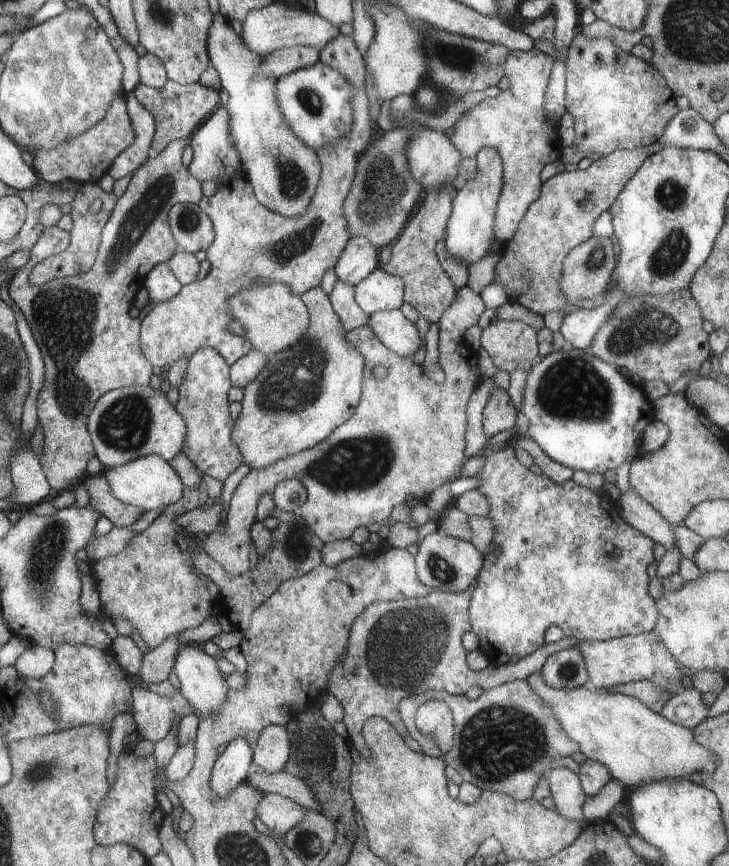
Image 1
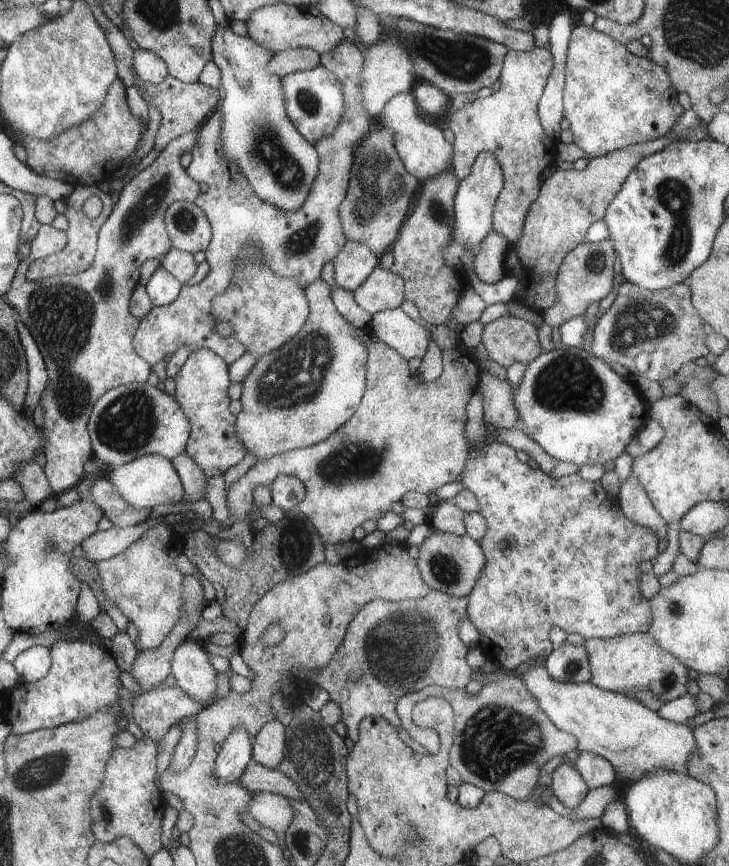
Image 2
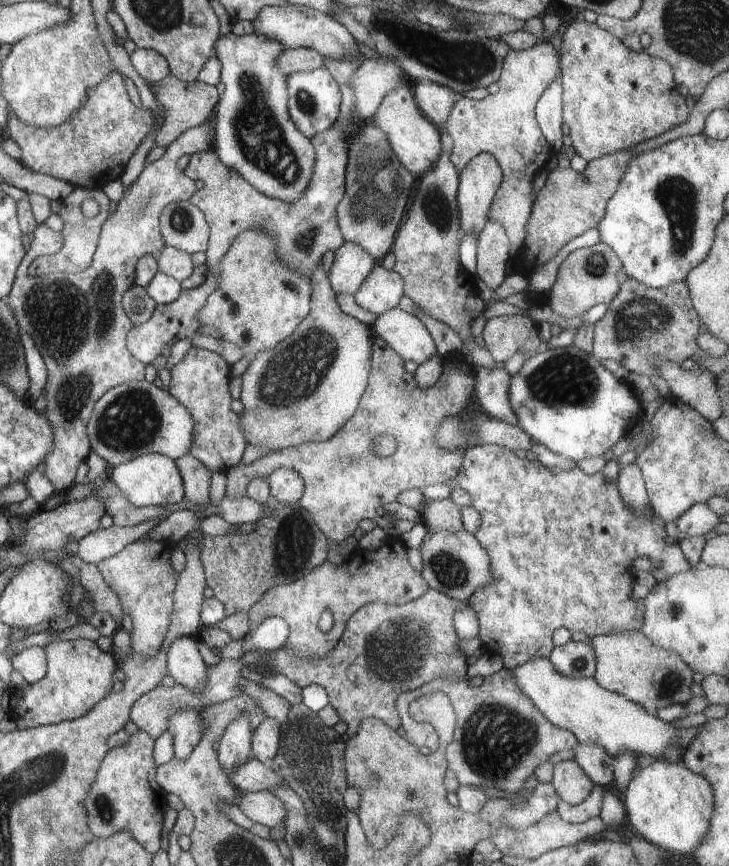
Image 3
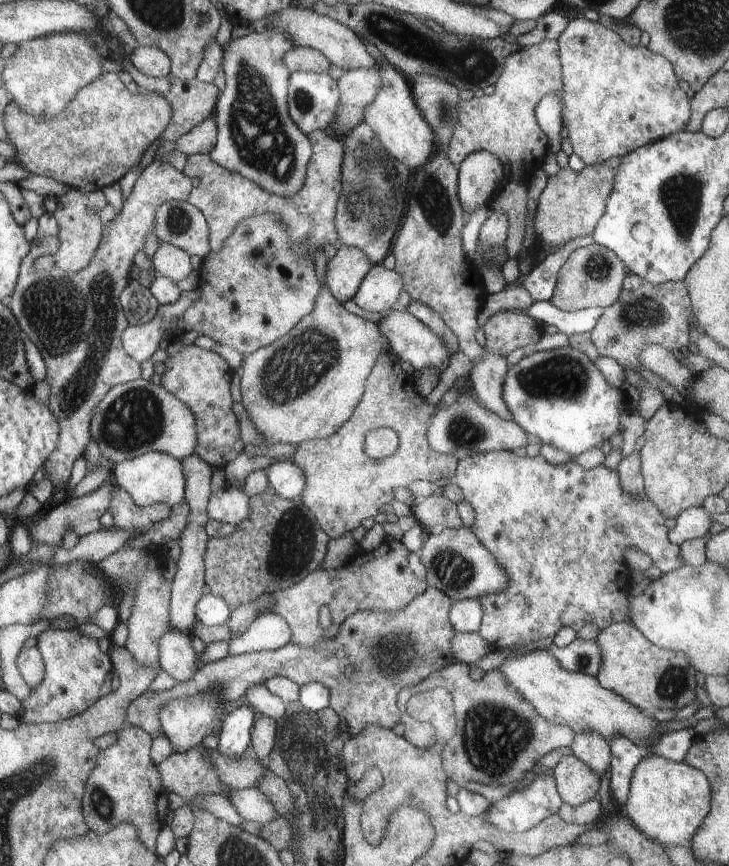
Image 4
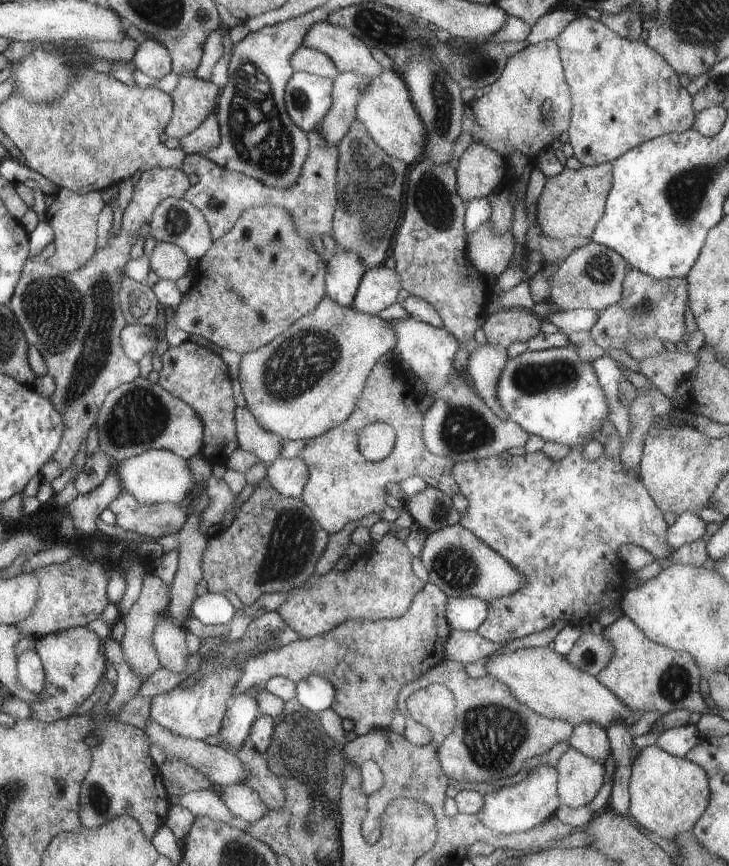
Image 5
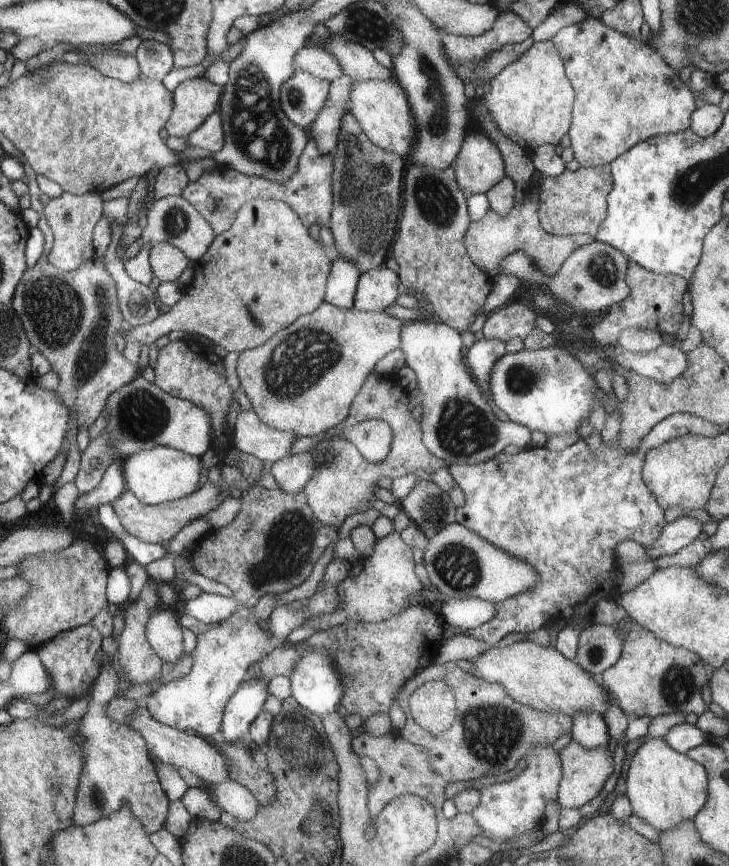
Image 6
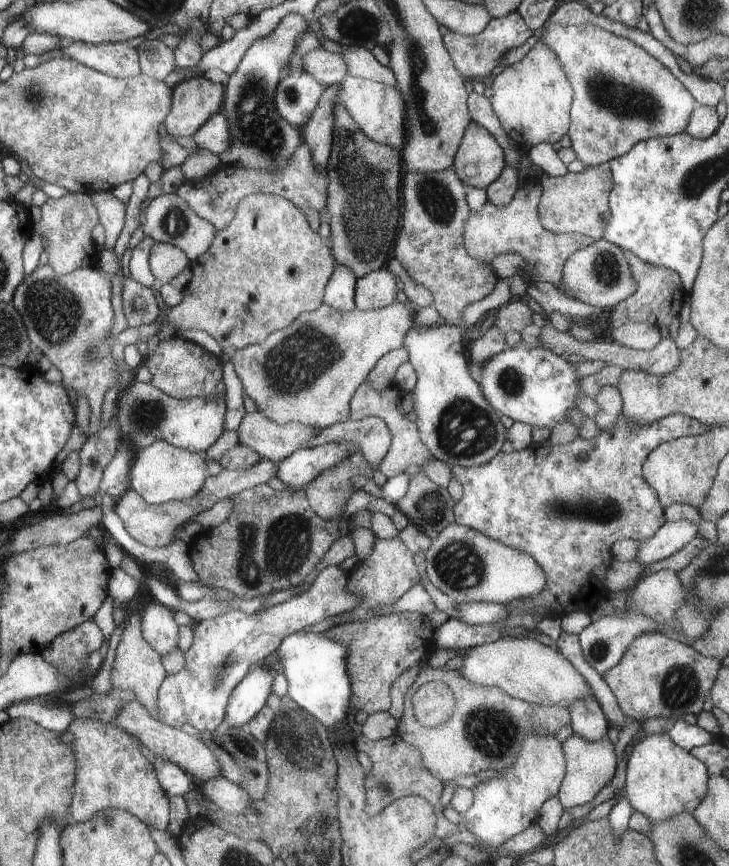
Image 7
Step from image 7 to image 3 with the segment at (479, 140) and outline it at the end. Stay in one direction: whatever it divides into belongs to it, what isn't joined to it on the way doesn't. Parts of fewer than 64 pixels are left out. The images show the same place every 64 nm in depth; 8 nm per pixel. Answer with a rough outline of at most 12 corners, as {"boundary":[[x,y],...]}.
{"boundary":[[477,154],[459,172],[457,204],[465,232],[489,220],[503,170]]}

